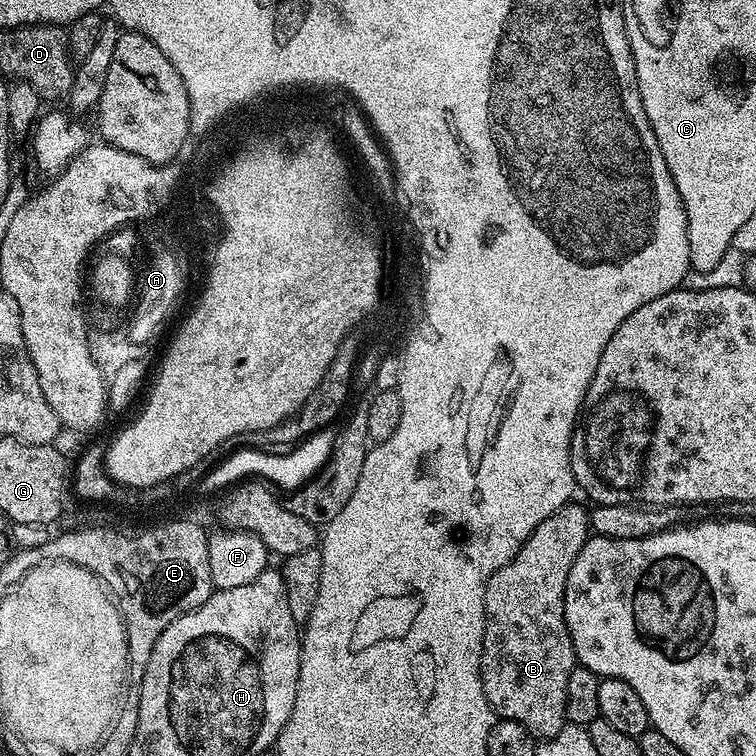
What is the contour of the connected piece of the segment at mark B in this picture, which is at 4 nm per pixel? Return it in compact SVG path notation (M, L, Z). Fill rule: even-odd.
M569 502L554 514L550 514L550 518L546 518L546 522L542 522L542 526L538 526L534 530L534 534L530 534L530 538L526 538L522 550L518 550L518 554L514 554L514 558L510 558L510 562L506 562L506 566L499 568L488 579L486 594L484 595L484 641L482 642L482 654L480 655L480 677L482 678L484 693L490 702L493 713L499 719L513 720L522 726L526 726L528 733L540 742L554 739L563 730L568 720L566 714L566 682L570 682L572 669L577 667L578 664L576 651L570 638L570 630L566 626L566 618L564 617L564 595L566 594L566 578L570 578L570 566L574 566L574 558L578 558L578 550L582 550L582 546L587 542L590 535L590 512L587 507L584 509L582 505L576 503Z

